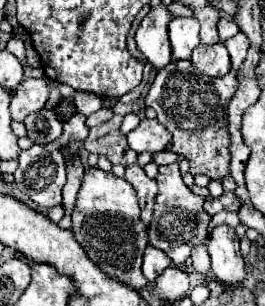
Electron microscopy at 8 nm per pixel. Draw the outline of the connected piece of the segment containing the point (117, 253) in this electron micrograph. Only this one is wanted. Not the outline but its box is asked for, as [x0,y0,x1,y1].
[72,168,148,290]

